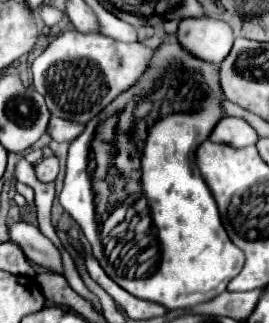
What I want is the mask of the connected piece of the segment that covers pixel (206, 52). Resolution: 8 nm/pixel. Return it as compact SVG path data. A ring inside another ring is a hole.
M188 17L178 23L176 31L178 43L196 59L204 59L208 63L220 65L228 51L232 49L232 29L228 23L222 23L212 17Z

